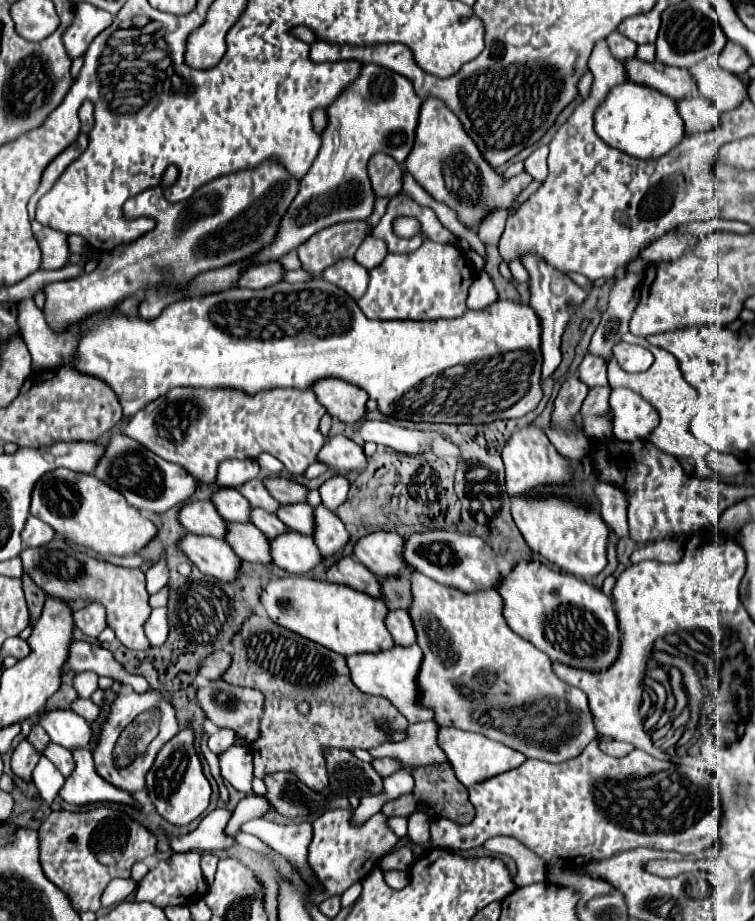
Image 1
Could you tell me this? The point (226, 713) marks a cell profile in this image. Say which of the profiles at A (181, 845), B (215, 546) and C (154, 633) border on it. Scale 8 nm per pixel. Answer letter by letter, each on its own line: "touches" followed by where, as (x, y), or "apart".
A: apart
B: apart
C: apart

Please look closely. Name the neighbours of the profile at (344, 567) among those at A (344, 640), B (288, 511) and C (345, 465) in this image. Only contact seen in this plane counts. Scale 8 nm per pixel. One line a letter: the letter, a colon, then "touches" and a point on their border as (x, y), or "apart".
A: touches (353, 588)
B: apart
C: apart

